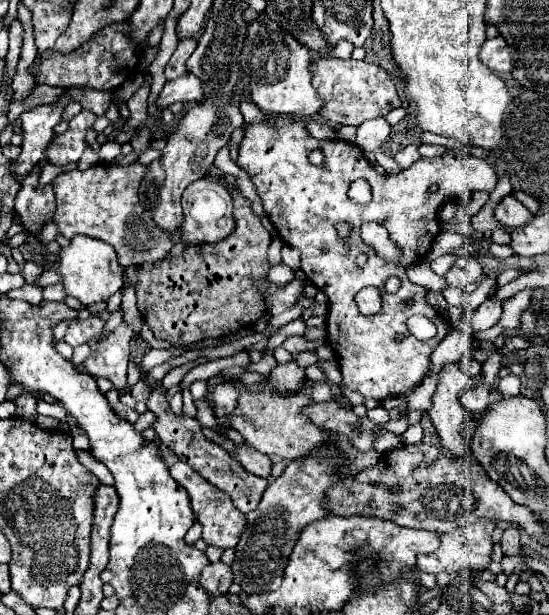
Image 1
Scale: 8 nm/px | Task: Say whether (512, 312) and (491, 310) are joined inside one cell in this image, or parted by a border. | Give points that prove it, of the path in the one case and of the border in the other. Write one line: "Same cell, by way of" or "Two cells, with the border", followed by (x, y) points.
Two cells, with the border (475, 333), (488, 330), (489, 328), (492, 328), (493, 326), (496, 326), (499, 323), (504, 308), (503, 301)

